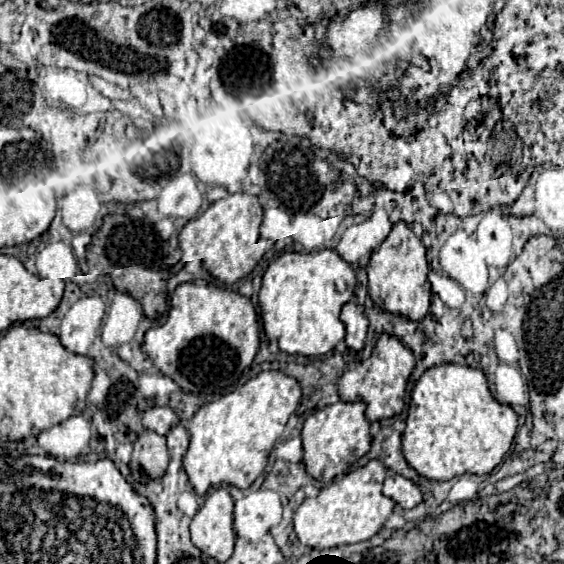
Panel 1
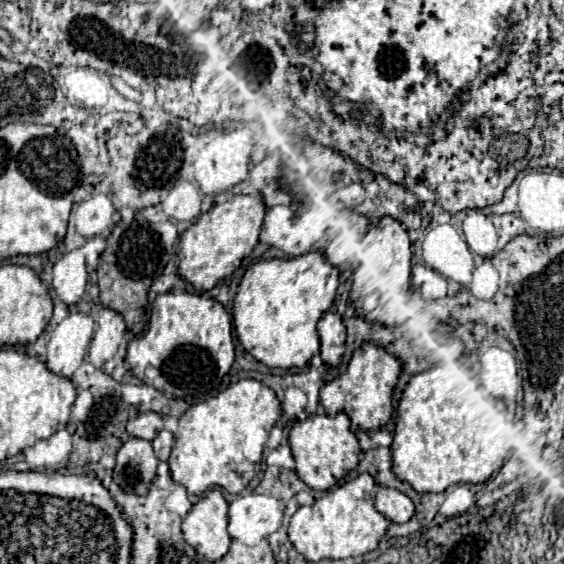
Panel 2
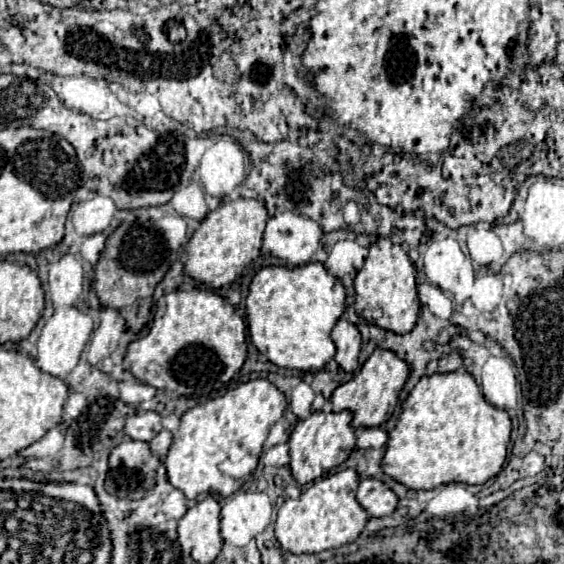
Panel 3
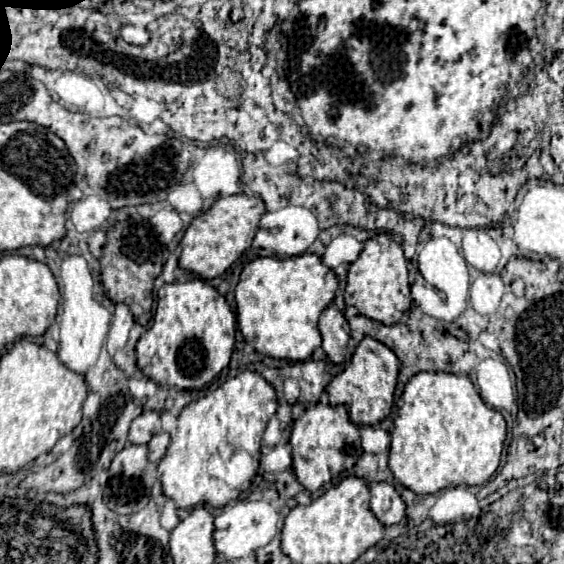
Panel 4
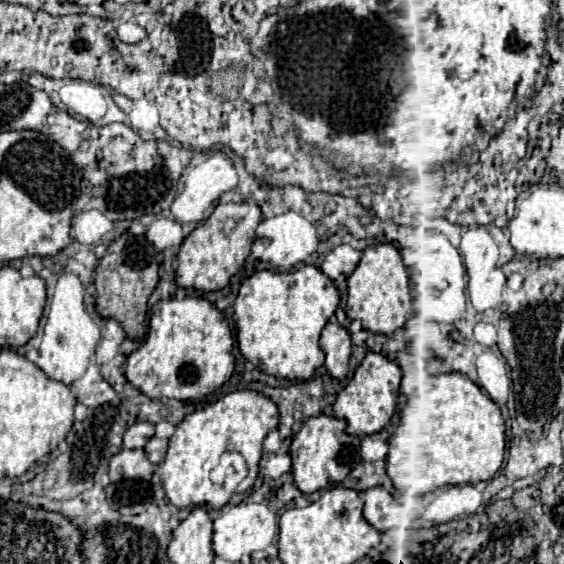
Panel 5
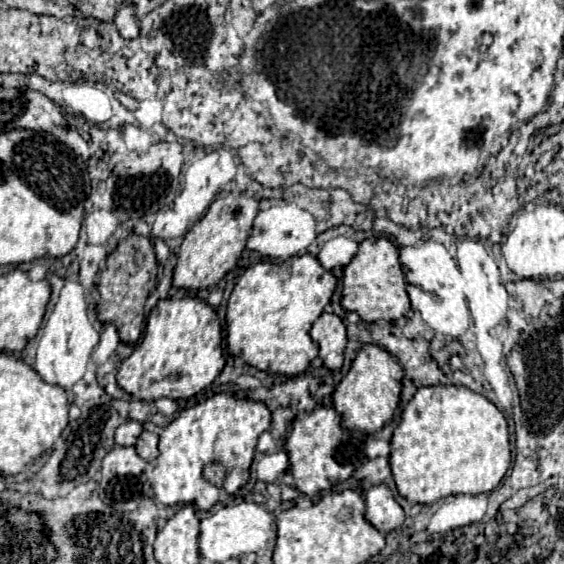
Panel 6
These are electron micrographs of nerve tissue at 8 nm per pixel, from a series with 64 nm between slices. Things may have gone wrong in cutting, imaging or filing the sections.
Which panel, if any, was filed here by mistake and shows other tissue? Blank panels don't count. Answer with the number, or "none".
none

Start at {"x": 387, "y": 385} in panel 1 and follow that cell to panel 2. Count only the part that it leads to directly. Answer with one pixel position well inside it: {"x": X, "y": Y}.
{"x": 364, "y": 393}

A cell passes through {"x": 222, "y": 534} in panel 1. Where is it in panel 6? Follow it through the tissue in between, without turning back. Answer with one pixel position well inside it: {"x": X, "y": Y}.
{"x": 177, "y": 548}

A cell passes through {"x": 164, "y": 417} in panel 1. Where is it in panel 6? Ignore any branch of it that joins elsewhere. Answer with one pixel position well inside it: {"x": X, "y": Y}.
{"x": 127, "y": 435}

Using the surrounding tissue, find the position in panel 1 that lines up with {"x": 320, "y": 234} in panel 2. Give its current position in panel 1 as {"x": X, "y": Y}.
{"x": 331, "y": 235}

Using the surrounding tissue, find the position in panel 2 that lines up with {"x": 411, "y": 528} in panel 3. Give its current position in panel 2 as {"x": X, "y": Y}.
{"x": 424, "y": 535}

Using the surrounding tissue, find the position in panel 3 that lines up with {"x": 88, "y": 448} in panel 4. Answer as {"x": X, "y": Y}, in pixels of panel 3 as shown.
{"x": 79, "y": 444}

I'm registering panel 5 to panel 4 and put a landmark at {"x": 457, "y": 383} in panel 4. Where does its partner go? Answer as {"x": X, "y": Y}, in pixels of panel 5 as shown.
{"x": 457, "y": 378}

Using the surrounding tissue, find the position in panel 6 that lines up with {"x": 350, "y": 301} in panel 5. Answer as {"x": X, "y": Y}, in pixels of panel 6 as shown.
{"x": 346, "y": 288}

